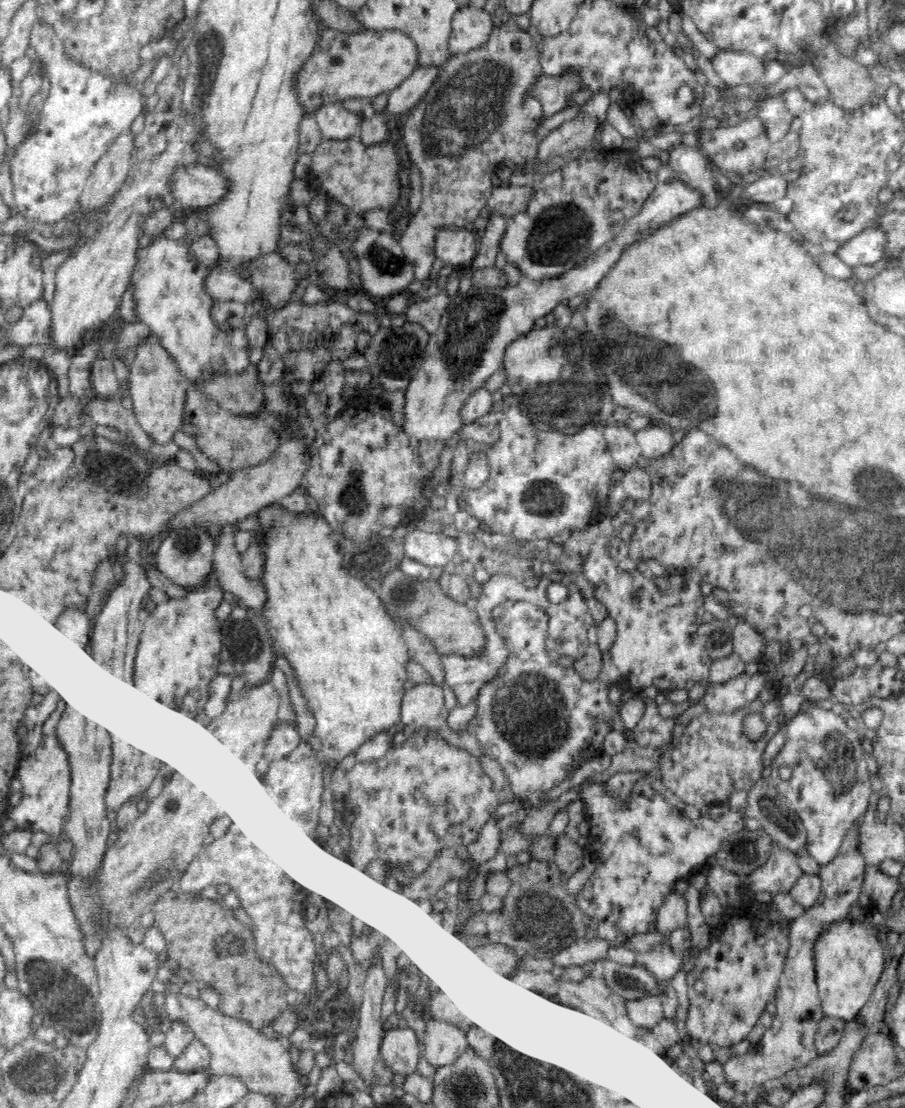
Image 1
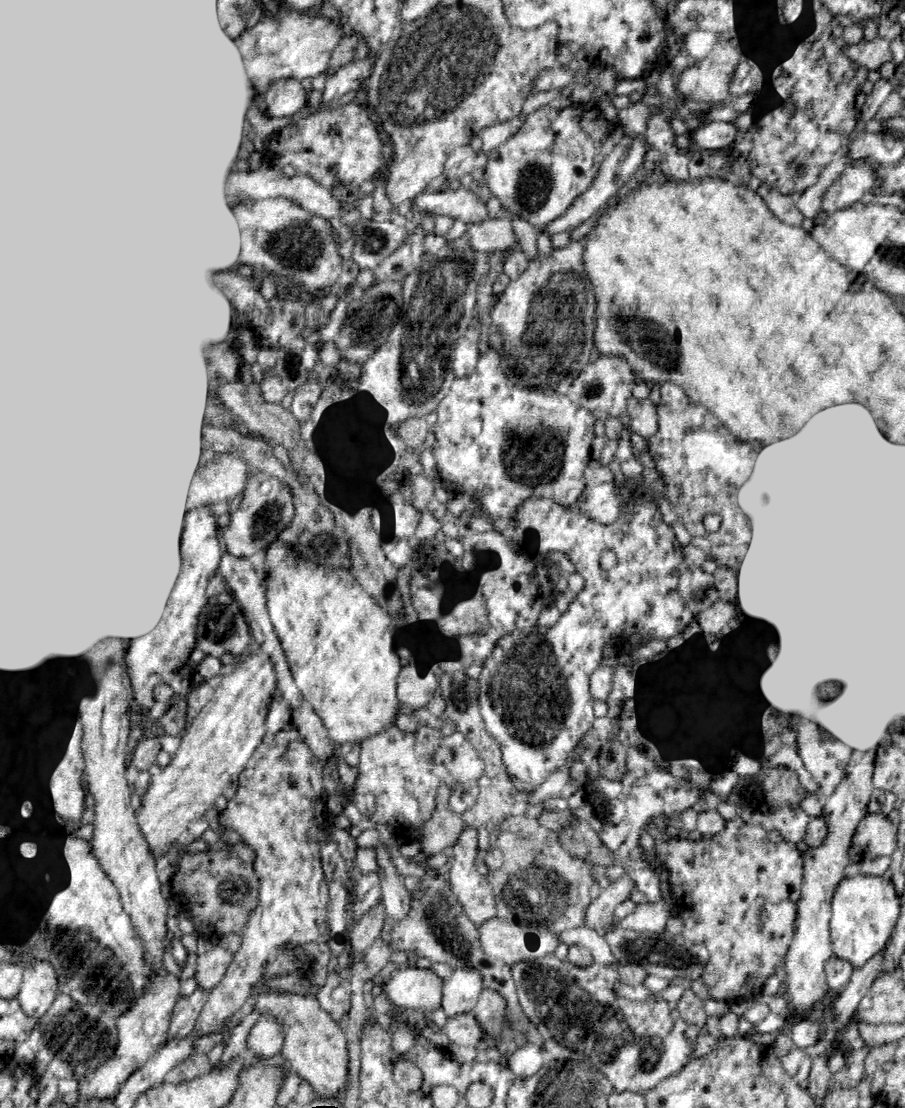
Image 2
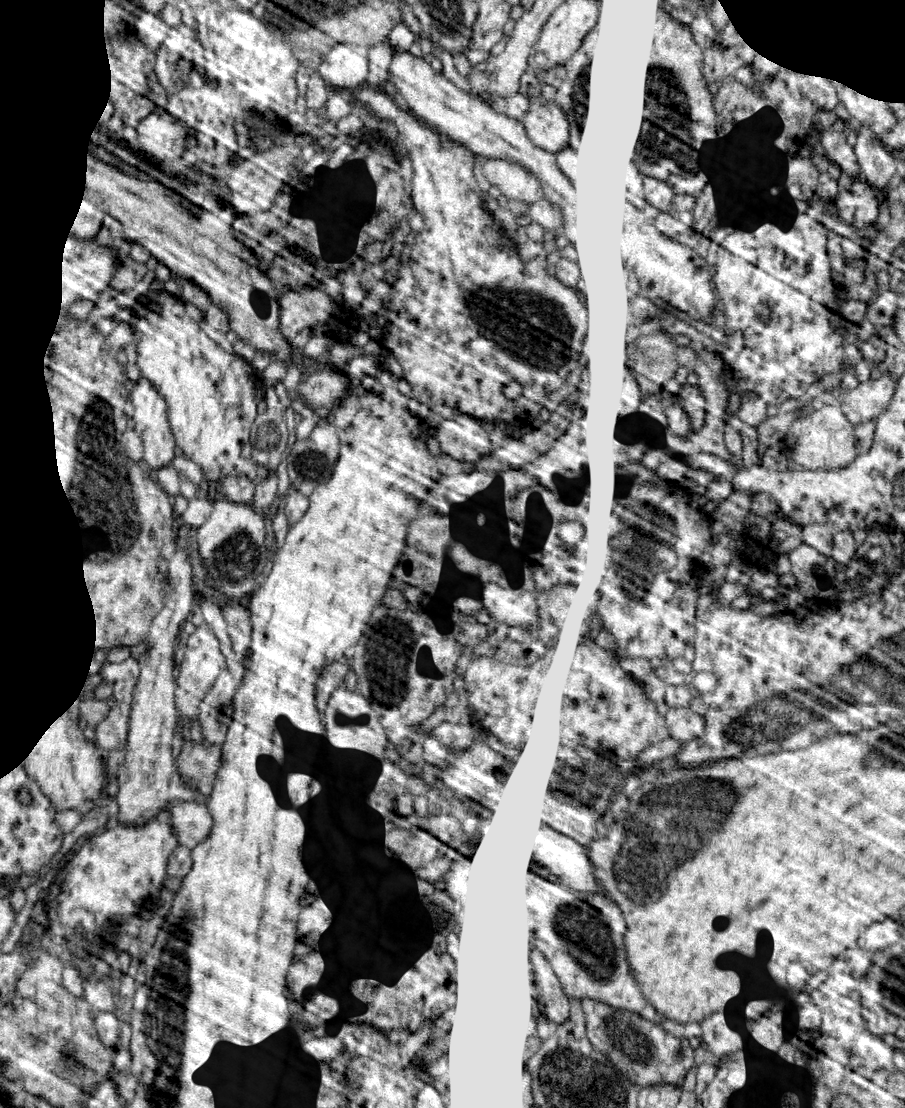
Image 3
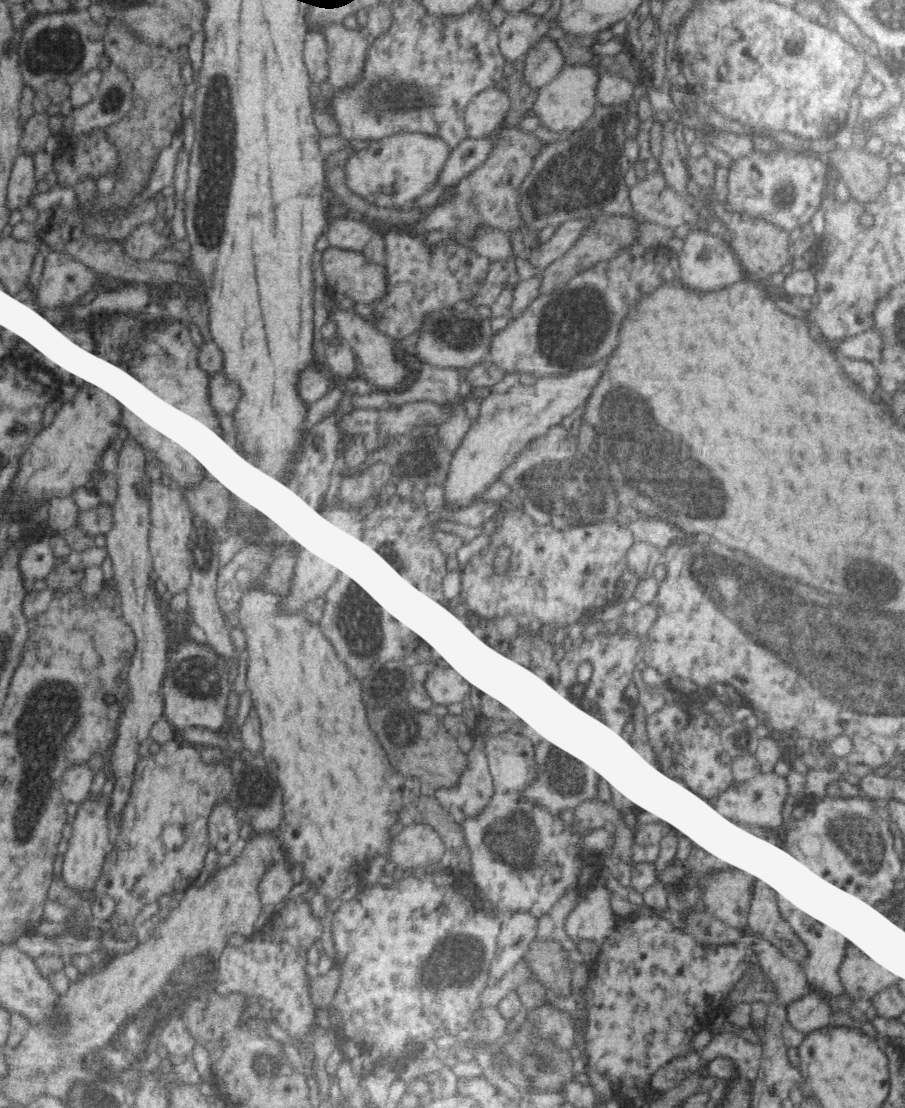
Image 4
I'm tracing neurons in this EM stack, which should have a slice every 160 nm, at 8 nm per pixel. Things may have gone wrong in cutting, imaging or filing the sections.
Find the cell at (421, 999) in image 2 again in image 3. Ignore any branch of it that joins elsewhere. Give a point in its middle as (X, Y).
(547, 129)

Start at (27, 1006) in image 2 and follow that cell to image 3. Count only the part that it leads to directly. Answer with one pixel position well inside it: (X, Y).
(165, 136)

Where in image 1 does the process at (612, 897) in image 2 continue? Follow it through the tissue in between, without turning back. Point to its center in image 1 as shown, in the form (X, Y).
(585, 951)

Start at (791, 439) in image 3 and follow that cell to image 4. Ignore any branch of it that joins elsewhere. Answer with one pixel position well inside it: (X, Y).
(729, 896)

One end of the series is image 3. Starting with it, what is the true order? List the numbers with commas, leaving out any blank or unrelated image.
3, 4, 1, 2

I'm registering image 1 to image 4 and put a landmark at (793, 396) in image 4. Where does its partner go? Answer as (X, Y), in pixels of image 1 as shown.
(776, 297)

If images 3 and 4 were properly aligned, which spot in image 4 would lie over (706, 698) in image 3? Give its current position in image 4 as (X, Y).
(659, 592)

